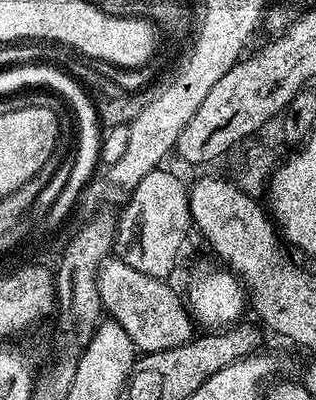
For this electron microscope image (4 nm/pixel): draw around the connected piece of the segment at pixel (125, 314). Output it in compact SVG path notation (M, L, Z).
M111 256L98 270L98 291L103 311L128 332L132 344L142 354L164 352L195 337L196 326L192 315L184 305L184 298L170 287L169 281L144 276L136 268L128 268L124 260Z

